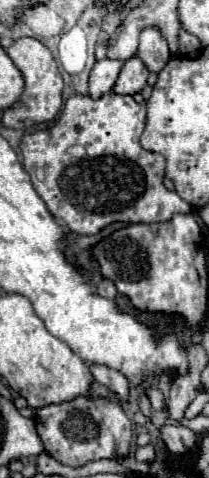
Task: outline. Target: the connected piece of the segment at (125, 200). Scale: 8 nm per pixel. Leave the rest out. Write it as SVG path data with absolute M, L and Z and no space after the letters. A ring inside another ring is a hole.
M108 92L106 96L102 96L100 100L92 100L90 96L70 96L64 104L64 110L60 114L60 118L56 120L56 124L48 130L42 130L42 132L34 132L34 134L26 134L22 138L22 144L20 144L20 150L22 150L22 164L24 164L24 170L30 174L30 180L32 180L32 186L34 190L38 192L38 196L46 202L50 214L56 218L56 222L60 222L62 226L70 228L72 232L80 232L80 234L96 234L100 232L104 226L112 224L112 222L128 222L128 224L134 224L134 222L166 222L170 220L174 214L192 214L192 208L190 204L186 204L176 192L170 192L164 188L162 184L162 178L164 178L164 168L166 168L166 162L162 156L154 154L154 152L148 152L140 146L140 136L146 128L146 106L144 104L136 104L132 96L118 96L114 92ZM76 146L80 146L80 154L76 154Z

